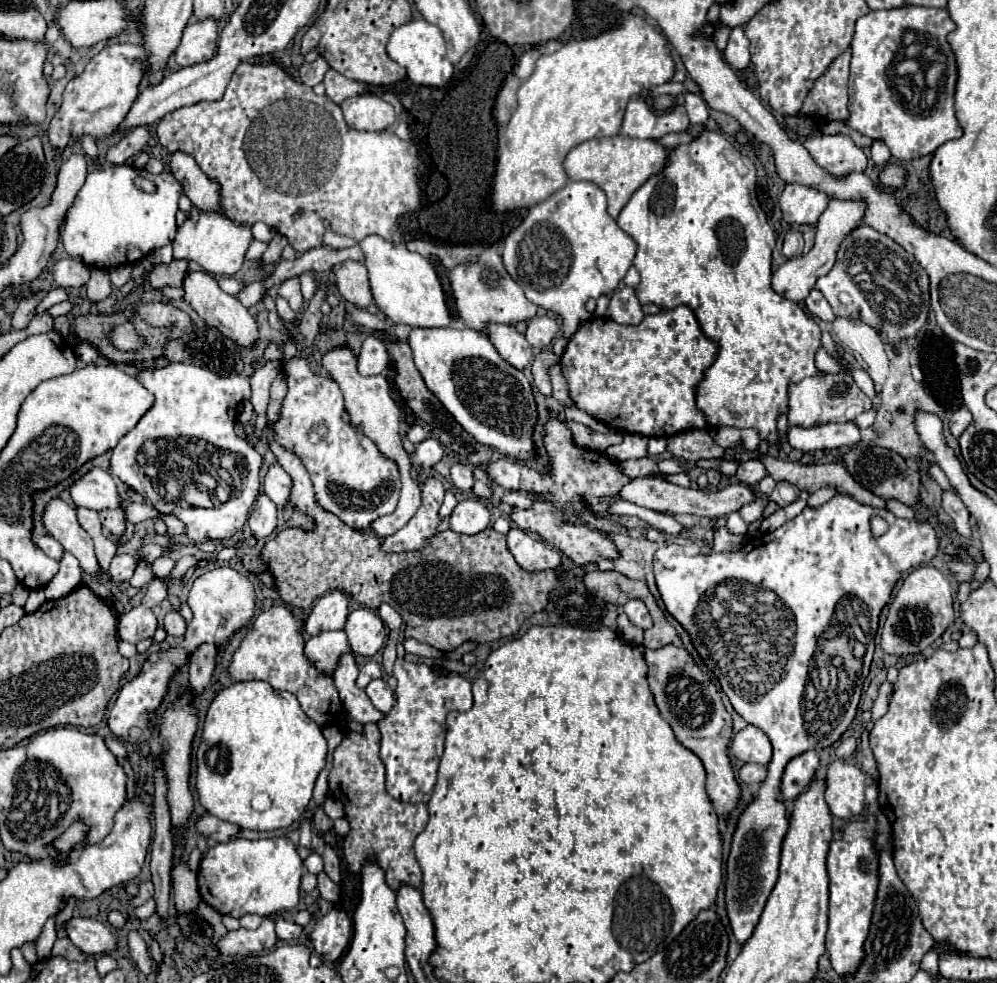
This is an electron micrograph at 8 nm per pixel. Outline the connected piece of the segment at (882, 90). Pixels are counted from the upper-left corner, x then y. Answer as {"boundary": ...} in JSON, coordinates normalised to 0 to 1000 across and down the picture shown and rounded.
{"boundary":[[[909,5],[891,11],[871,11],[859,21],[859,34],[855,40],[855,64],[853,64],[852,105],[853,119],[847,123],[853,131],[863,133],[873,141],[887,143],[901,164],[915,164],[939,154],[939,148],[947,148],[951,141],[965,139],[965,129],[957,117],[957,95],[961,82],[961,70],[957,54],[949,42],[949,34],[959,25],[949,9],[917,7]]]}

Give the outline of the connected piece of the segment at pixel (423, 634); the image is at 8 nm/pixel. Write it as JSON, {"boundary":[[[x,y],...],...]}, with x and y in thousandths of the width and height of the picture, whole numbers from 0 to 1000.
{"boundary":[[[281,379],[271,396],[271,410],[267,416],[267,449],[271,453],[271,459],[277,463],[279,471],[285,475],[285,479],[293,485],[295,495],[293,495],[293,514],[299,516],[301,520],[307,520],[309,524],[315,526],[317,538],[315,540],[301,540],[301,538],[285,538],[277,544],[275,550],[269,550],[265,556],[263,569],[269,571],[269,581],[275,585],[277,591],[277,601],[279,605],[293,617],[309,620],[313,611],[323,607],[325,603],[331,603],[335,599],[349,603],[353,609],[357,609],[361,615],[369,620],[379,620],[381,613],[391,613],[405,630],[407,634],[407,648],[413,648],[421,654],[427,654],[431,658],[437,658],[441,662],[455,662],[467,652],[473,654],[487,654],[487,652],[499,652],[504,648],[518,646],[522,636],[536,624],[544,622],[550,613],[550,603],[560,595],[560,587],[556,581],[542,581],[542,583],[528,583],[512,565],[508,556],[508,546],[493,536],[481,540],[479,544],[463,544],[455,540],[443,540],[439,542],[423,561],[411,561],[411,563],[385,563],[381,558],[383,548],[369,542],[369,540],[359,540],[351,538],[345,534],[337,524],[325,520],[317,508],[315,508],[315,497],[311,483],[301,469],[301,465],[283,455],[273,438],[273,432],[281,426],[281,416],[283,408],[287,404],[289,390],[287,381]]]}

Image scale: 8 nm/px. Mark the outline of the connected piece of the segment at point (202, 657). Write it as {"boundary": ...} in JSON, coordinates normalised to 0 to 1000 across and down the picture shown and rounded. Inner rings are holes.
{"boundary":[[[203,654],[195,660],[193,668],[191,668],[191,701],[195,705],[203,705],[203,701],[209,697],[213,683],[217,679],[217,668],[219,668],[219,656],[217,654]]]}

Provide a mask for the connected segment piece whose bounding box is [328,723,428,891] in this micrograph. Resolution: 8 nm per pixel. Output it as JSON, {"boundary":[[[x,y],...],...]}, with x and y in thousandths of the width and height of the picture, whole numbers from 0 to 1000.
{"boundary":[[[367,736],[365,744],[351,744],[335,764],[335,778],[329,788],[329,807],[335,813],[343,813],[345,831],[351,837],[351,845],[345,851],[345,874],[351,888],[361,890],[369,876],[381,878],[387,900],[399,906],[403,900],[415,904],[423,902],[423,886],[415,872],[415,854],[425,845],[429,837],[427,817],[405,817],[389,809],[387,805],[387,780],[381,772],[381,742],[377,736]]]}

